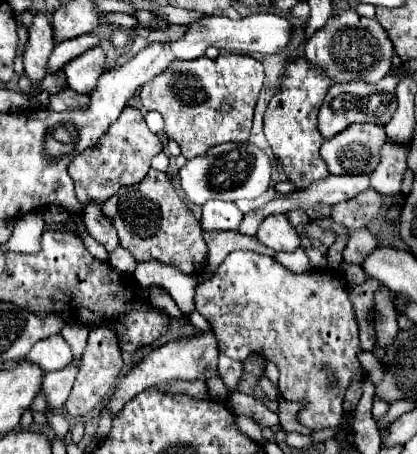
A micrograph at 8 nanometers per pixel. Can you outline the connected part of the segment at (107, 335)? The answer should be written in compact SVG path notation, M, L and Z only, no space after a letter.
M92 328L90 336L88 336L88 346L82 354L82 362L80 362L80 372L78 378L74 382L72 394L66 400L66 410L70 416L74 418L82 418L86 414L90 414L106 396L106 392L114 386L116 376L122 370L122 356L120 356L120 348L116 342L116 334L110 328Z

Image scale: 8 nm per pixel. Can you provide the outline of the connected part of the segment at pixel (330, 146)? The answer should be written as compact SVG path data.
M354 124L326 140L320 148L320 156L328 164L330 174L372 174L380 160L380 148L386 140L384 128L376 124Z

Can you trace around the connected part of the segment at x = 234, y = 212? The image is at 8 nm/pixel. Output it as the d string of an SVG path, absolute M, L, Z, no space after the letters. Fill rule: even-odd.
M212 200L206 202L202 208L202 228L204 232L212 232L212 230L236 230L242 222L244 214L236 208L234 202L220 202L220 200Z

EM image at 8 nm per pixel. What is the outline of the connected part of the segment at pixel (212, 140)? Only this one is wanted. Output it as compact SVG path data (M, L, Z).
M220 54L216 60L206 56L190 62L174 62L166 72L158 74L146 82L140 90L140 102L146 110L156 110L164 116L166 136L180 144L180 150L186 158L202 156L208 148L222 142L242 142L248 140L252 128L252 114L258 102L260 90L265 79L264 68L260 60L246 54Z

